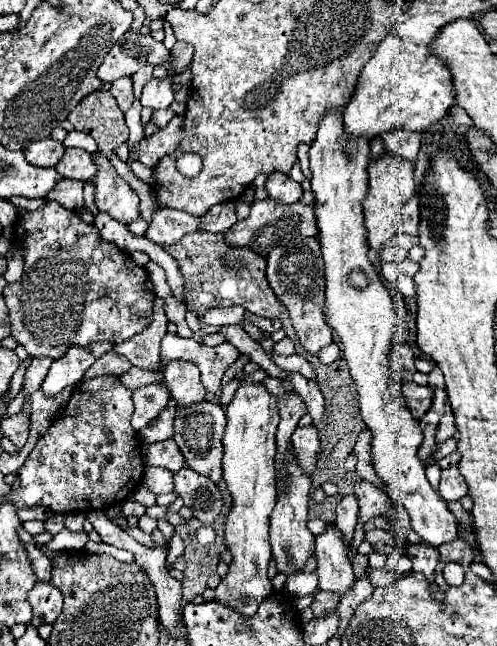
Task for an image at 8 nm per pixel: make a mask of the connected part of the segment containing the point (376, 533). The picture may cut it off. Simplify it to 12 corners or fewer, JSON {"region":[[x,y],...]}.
{"region":[[386,530],[366,532],[366,540],[380,554],[392,554],[394,536]]}

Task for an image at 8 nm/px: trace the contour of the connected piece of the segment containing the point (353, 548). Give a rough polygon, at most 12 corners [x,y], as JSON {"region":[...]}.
{"region":[[366,480],[356,482],[360,514],[348,558],[364,540],[363,527],[374,516],[386,516],[394,530],[398,510],[390,496]]}

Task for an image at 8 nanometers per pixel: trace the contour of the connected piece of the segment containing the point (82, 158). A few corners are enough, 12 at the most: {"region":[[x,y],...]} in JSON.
{"region":[[66,148],[60,176],[88,182],[98,172],[92,154]]}

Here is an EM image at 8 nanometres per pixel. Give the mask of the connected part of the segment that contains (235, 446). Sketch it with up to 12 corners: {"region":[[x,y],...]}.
{"region":[[242,382],[226,406],[216,600],[244,616],[272,594],[276,398]]}

